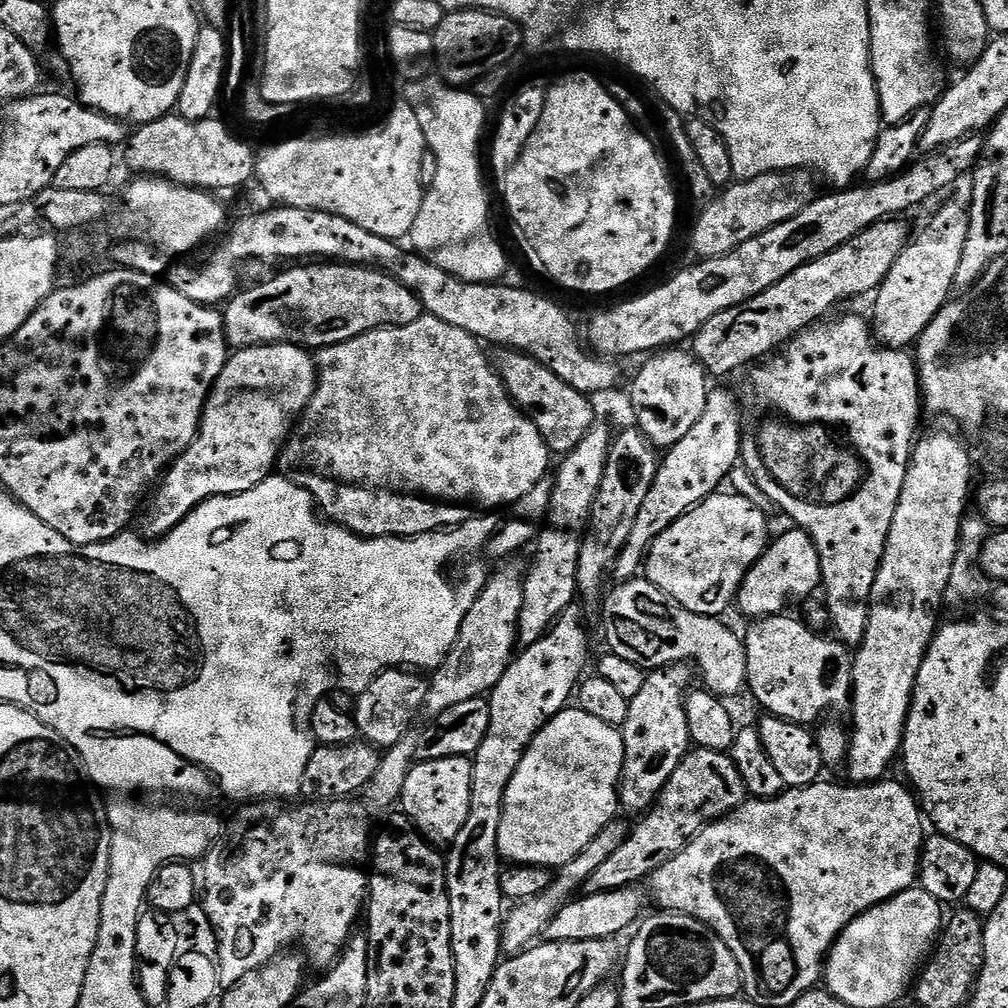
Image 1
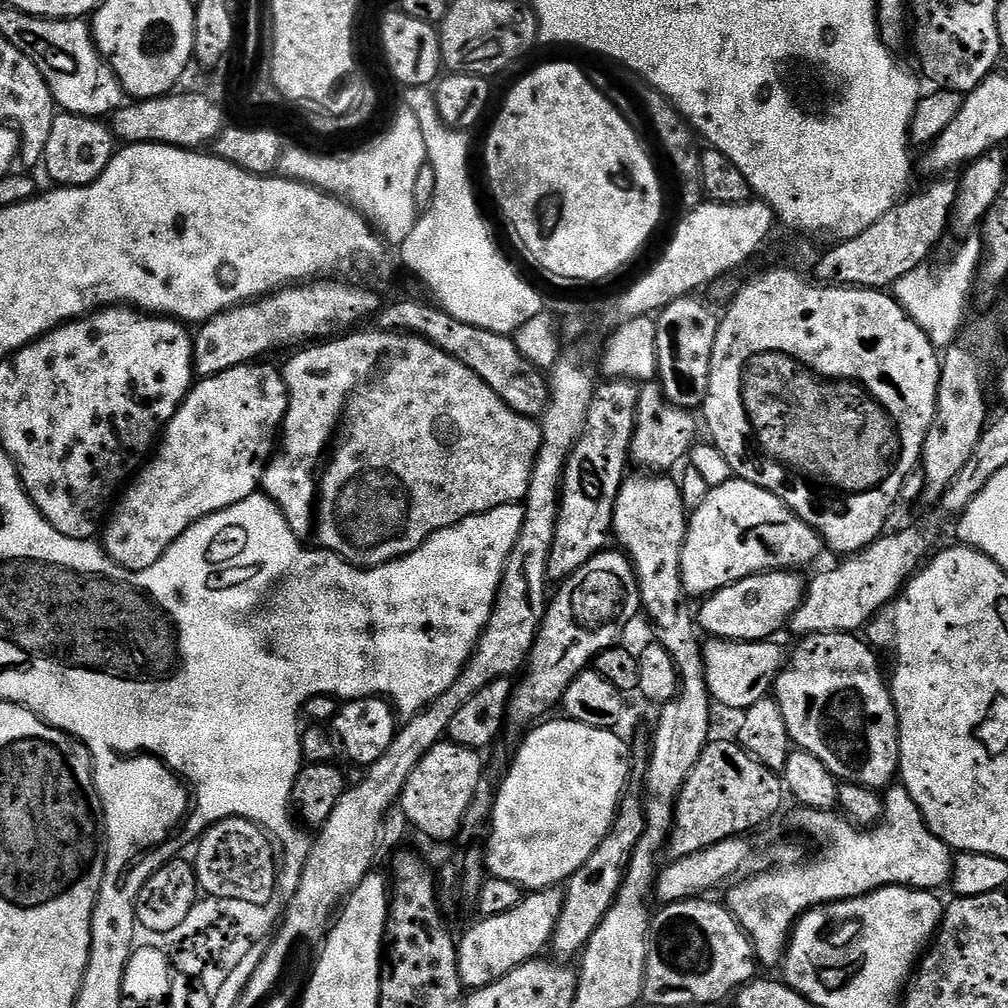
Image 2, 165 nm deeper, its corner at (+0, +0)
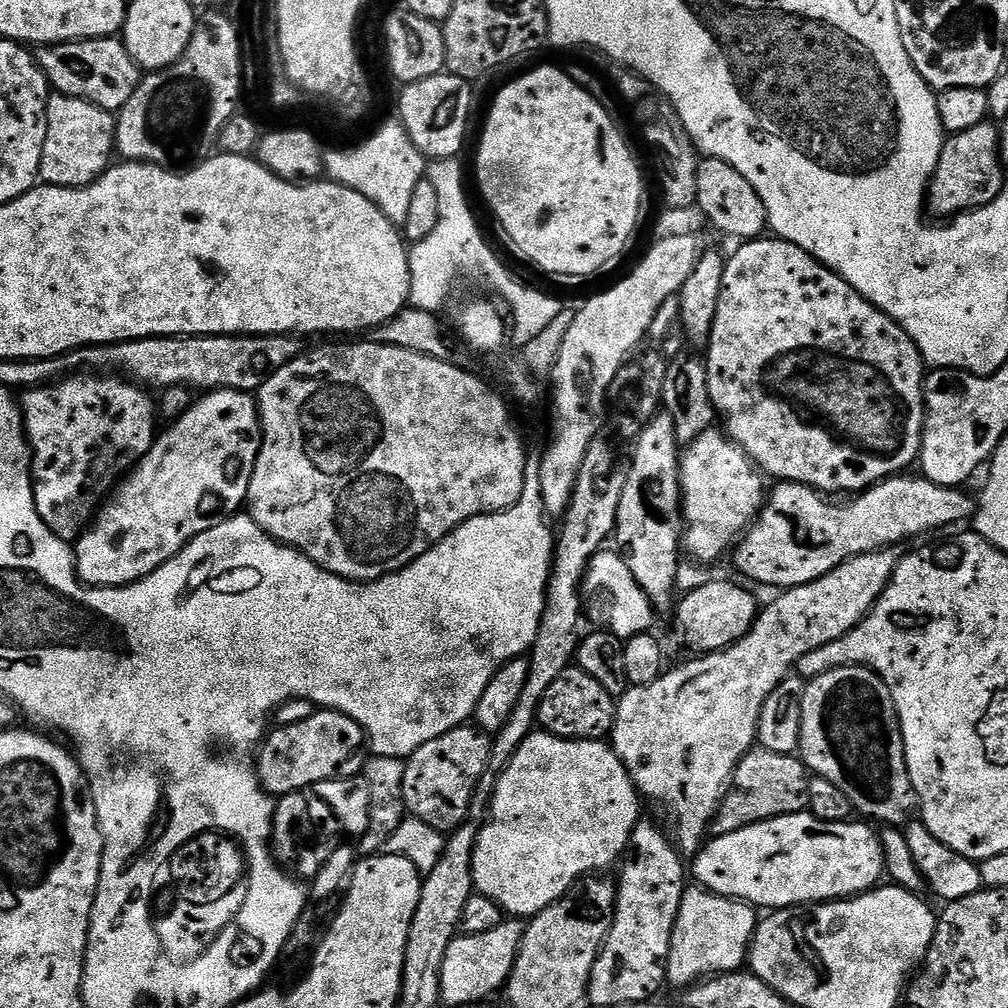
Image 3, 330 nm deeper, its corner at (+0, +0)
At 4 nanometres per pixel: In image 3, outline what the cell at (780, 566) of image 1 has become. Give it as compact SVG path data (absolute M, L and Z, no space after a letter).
M712 580L709 584L698 585L681 600L679 597L675 612L676 620L680 623L680 632L684 635L685 646L693 648L693 653L707 654L721 652L722 649L739 642L752 629L758 607L756 608L755 598L746 589L739 588L728 580Z

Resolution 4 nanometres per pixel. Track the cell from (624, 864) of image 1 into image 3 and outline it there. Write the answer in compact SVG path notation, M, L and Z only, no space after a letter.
M759 746L753 747L740 759L740 765L727 785L720 810L712 820L711 835L734 834L734 830L742 830L763 820L805 811L809 779L810 773L799 755L774 754Z

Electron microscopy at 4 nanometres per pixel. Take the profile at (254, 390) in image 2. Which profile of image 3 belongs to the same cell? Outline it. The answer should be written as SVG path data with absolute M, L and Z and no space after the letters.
M217 388L203 393L201 398L193 399L190 410L182 414L182 418L171 421L168 428L159 433L156 439L152 441L152 448L149 452L137 462L136 467L127 473L117 483L114 491L105 499L102 507L97 511L91 525L84 530L83 536L74 544L74 555L76 557L76 575L80 577L80 583L94 588L123 588L126 584L133 584L142 578L146 578L154 570L158 570L170 558L178 555L190 541L198 534L218 526L223 520L229 519L245 507L248 498L248 487L250 478L254 474L256 459L260 453L260 409L258 400L253 393L239 392L229 388Z

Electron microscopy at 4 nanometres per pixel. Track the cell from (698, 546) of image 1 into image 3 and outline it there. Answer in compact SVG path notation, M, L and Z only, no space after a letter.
M912 474L890 476L840 505L831 504L831 499L807 484L777 483L759 516L735 545L737 570L775 590L797 588L830 574L850 558L899 545L899 540L932 532L967 516L969 519L975 513L977 501L964 490L943 488L920 474L908 475Z

